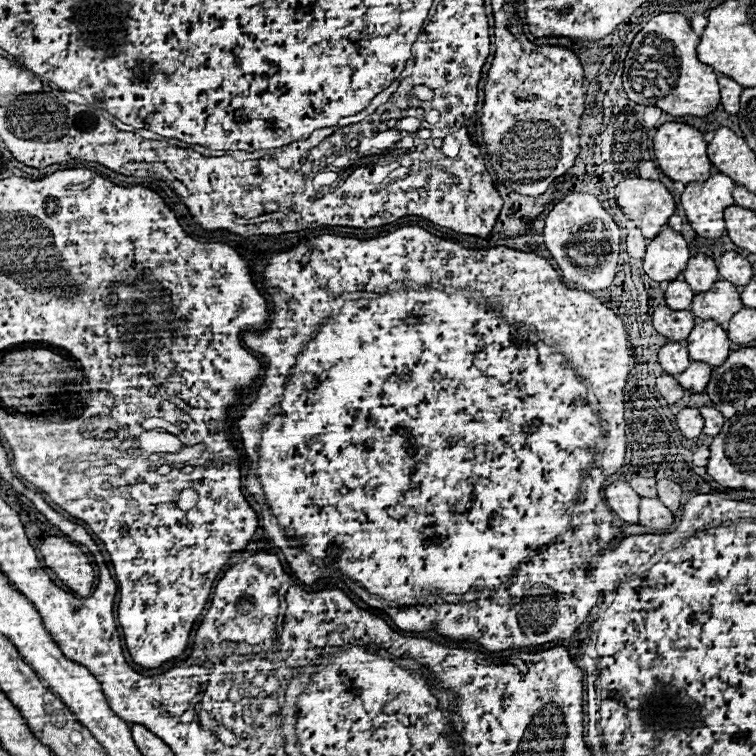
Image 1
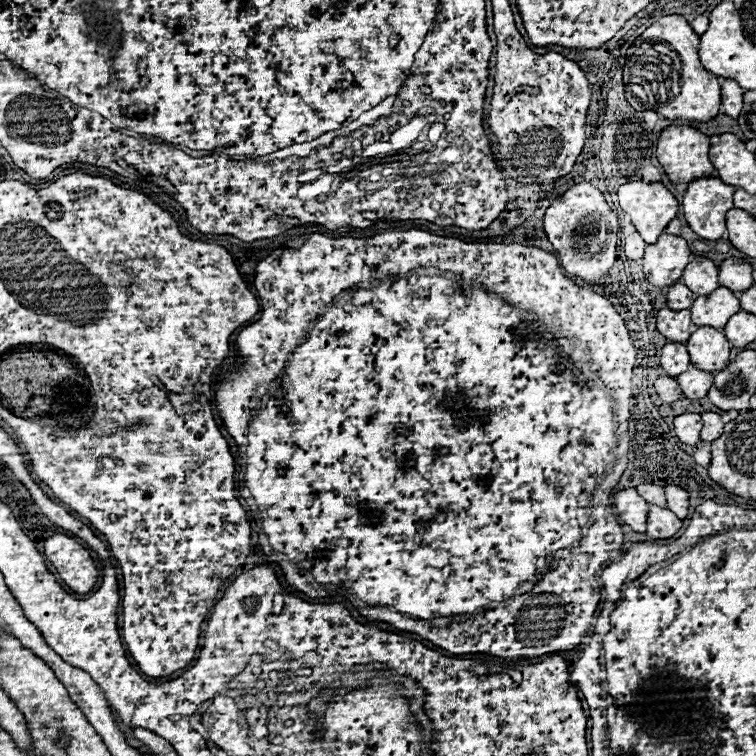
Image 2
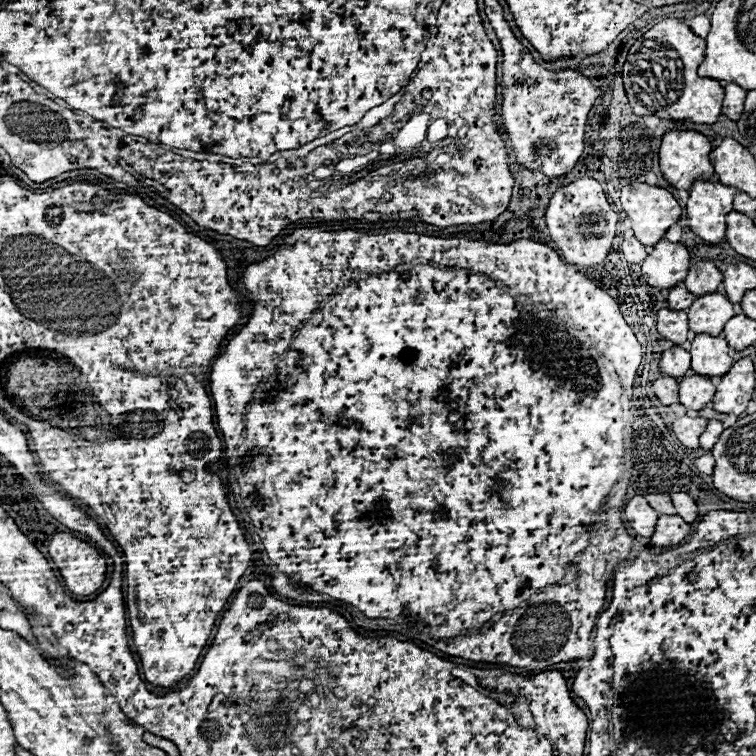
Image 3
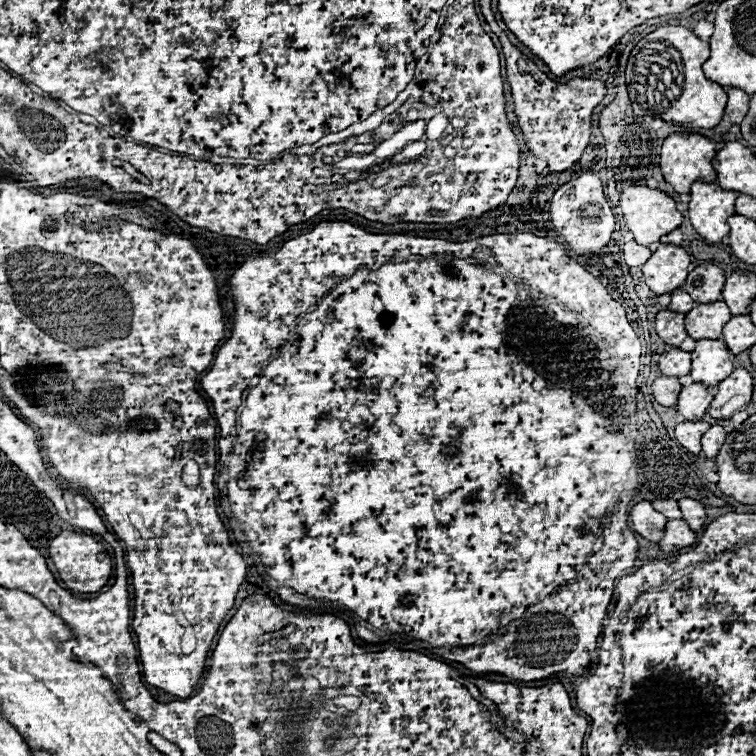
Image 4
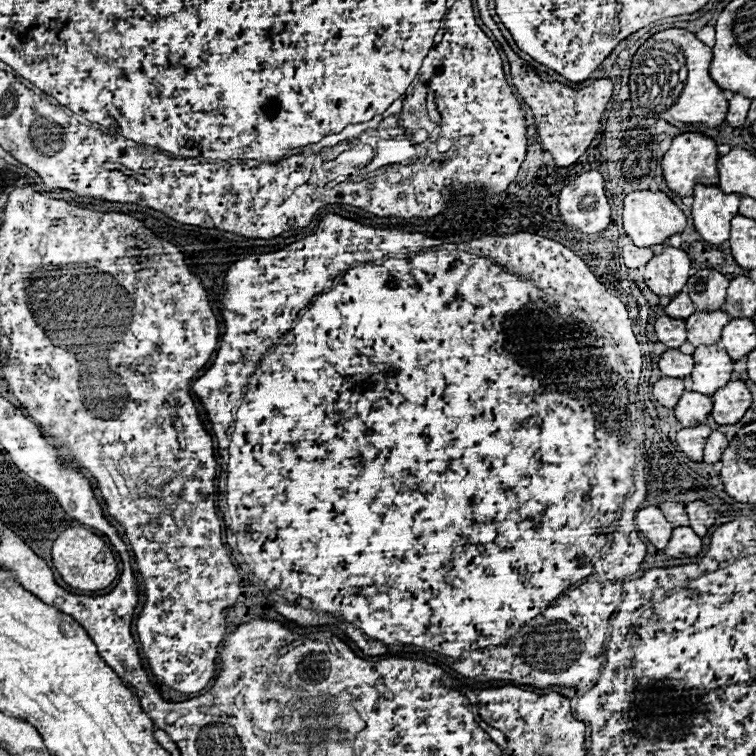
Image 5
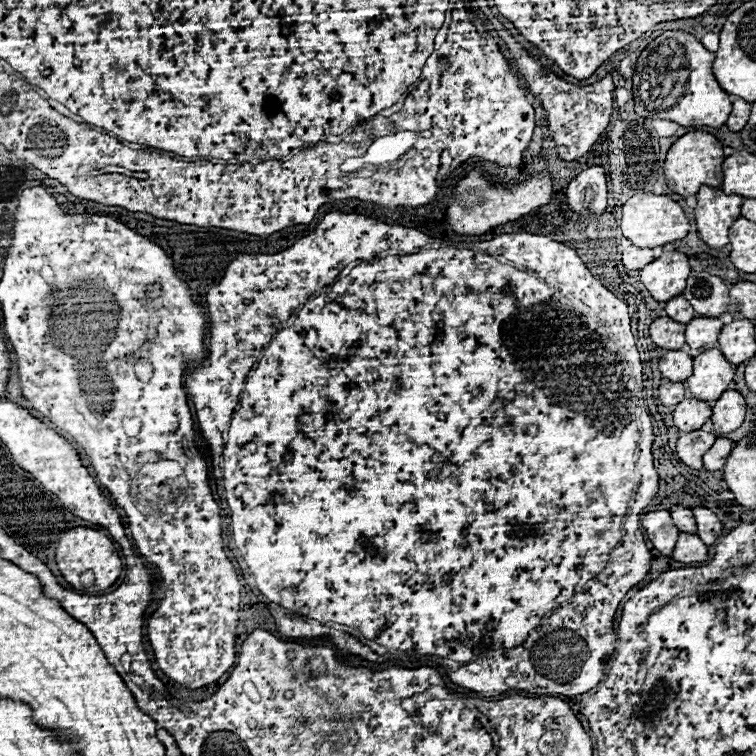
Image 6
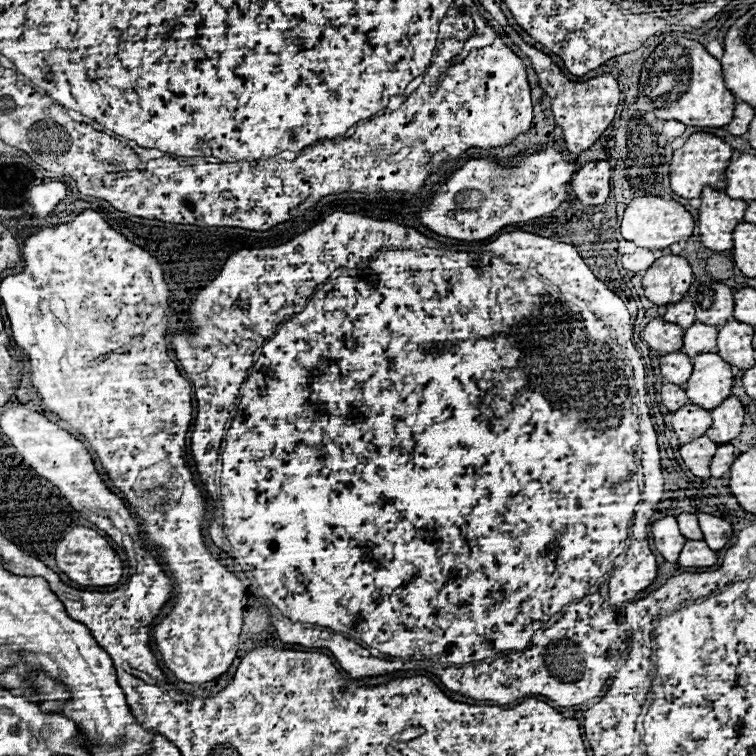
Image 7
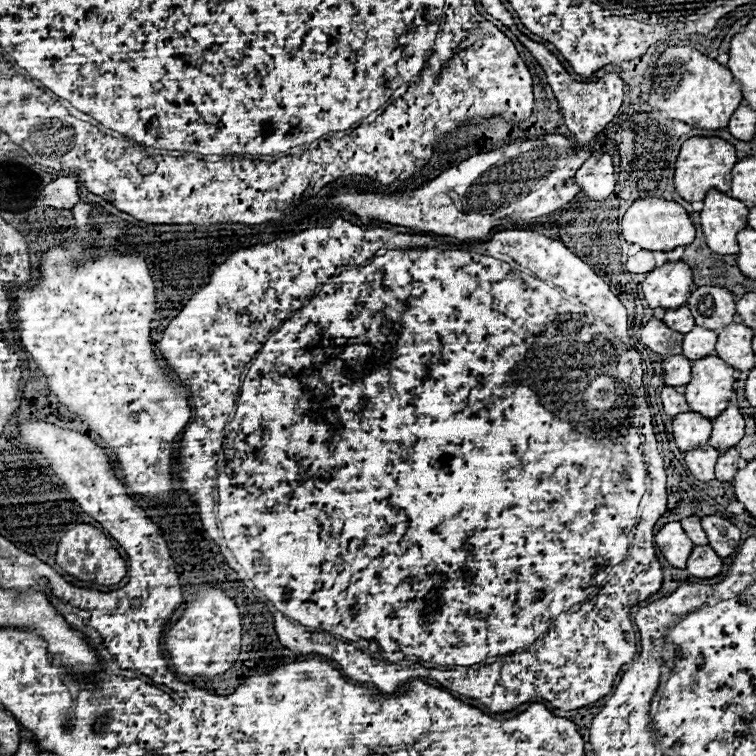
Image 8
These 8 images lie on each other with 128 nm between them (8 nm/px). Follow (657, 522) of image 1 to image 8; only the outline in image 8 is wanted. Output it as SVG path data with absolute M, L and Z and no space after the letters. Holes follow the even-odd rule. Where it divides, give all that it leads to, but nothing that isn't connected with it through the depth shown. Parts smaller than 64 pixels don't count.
M694 546L686 570L696 578L714 578L722 572L722 558L710 546Z

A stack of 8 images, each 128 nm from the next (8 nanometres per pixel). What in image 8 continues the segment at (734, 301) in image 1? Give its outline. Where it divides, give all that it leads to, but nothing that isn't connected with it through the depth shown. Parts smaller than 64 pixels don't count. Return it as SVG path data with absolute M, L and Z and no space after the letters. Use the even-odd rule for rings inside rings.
M694 326L688 334L684 334L684 356L690 360L700 360L714 352L716 346L716 332Z

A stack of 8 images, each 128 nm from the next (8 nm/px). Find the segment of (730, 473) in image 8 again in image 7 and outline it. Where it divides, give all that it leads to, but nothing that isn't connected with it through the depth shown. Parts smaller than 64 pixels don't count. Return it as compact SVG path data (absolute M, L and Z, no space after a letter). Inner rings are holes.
M720 444L710 460L710 474L714 478L722 478L730 470L734 458L736 458L736 448L732 444Z

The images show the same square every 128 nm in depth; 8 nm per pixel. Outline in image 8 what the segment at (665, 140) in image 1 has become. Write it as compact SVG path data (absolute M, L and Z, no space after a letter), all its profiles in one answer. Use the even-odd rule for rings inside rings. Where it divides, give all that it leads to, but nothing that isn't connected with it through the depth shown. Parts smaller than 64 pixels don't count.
M704 136L688 138L680 148L680 156L676 158L674 188L688 202L704 200L706 192L712 190L712 188L716 188L720 192L728 192L730 182L732 182L730 170L734 168L736 162L738 162L736 150L726 140L722 140L722 138L704 138Z

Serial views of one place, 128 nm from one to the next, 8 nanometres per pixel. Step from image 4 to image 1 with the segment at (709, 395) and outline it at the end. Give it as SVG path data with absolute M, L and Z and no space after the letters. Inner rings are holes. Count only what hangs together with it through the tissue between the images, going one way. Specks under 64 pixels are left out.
M690 362L690 366L676 376L676 380L680 382L682 388L690 390L692 394L700 394L710 382L710 372L712 372L712 366L704 362Z

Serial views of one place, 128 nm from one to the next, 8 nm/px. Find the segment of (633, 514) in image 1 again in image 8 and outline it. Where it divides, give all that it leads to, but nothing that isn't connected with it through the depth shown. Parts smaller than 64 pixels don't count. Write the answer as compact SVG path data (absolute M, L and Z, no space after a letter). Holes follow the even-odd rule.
M668 522L664 524L656 534L656 544L664 558L674 568L686 568L686 558L690 554L690 548L694 548L692 540L682 530L680 522Z

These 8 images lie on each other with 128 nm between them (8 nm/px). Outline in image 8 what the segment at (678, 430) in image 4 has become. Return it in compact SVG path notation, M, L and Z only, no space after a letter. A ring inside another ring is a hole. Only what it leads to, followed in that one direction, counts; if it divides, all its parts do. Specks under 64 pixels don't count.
M704 444L700 448L694 448L694 450L688 450L684 456L686 460L686 466L690 468L690 472L702 480L702 482L710 482L714 480L714 464L718 460L718 450L712 448L710 444Z

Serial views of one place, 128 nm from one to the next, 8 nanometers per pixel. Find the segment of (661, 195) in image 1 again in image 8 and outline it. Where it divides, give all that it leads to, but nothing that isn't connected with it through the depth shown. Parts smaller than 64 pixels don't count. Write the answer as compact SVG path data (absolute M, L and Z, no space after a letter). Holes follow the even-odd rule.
M640 198L626 210L622 218L622 234L630 244L638 244L644 250L668 252L678 246L688 246L690 242L694 242L696 228L688 212L678 202L660 198Z

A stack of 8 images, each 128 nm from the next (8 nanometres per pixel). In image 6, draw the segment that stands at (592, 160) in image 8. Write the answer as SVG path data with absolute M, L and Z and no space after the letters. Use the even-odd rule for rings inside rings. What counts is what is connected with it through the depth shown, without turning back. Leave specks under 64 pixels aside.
M592 166L578 174L566 188L568 206L570 210L582 214L592 212L596 216L604 214L606 210L606 172L602 166Z

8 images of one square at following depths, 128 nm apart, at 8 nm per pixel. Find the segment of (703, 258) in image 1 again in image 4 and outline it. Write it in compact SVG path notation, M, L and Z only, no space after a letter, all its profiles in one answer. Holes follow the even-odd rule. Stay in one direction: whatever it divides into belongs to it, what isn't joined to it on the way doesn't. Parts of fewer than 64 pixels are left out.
M700 264L696 266L684 284L684 290L692 296L694 302L716 302L720 300L720 292L724 286L724 274L714 264Z

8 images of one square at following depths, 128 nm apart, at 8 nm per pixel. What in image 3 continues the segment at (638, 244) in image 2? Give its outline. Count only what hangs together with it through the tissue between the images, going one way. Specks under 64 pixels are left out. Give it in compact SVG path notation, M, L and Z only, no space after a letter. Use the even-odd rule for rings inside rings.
M628 238L628 240L624 242L624 246L622 246L622 252L624 252L624 256L626 256L626 260L628 260L630 264L642 264L644 258L648 256L646 246L640 244L636 238Z

